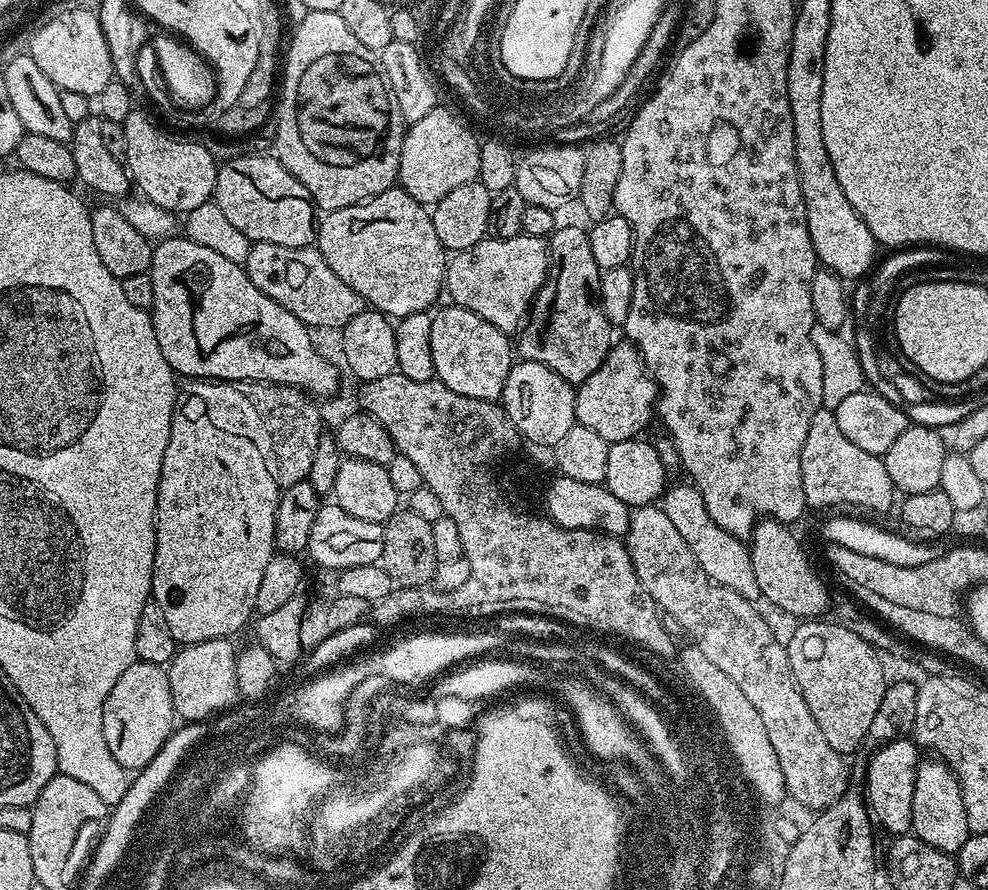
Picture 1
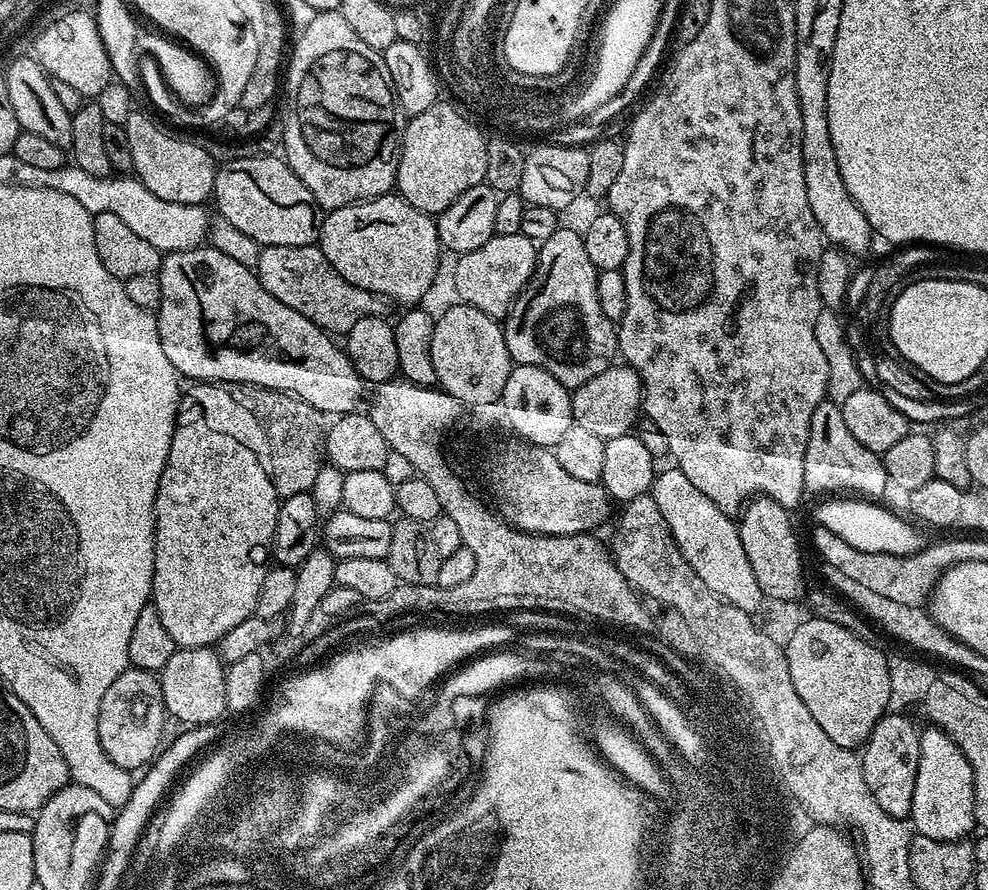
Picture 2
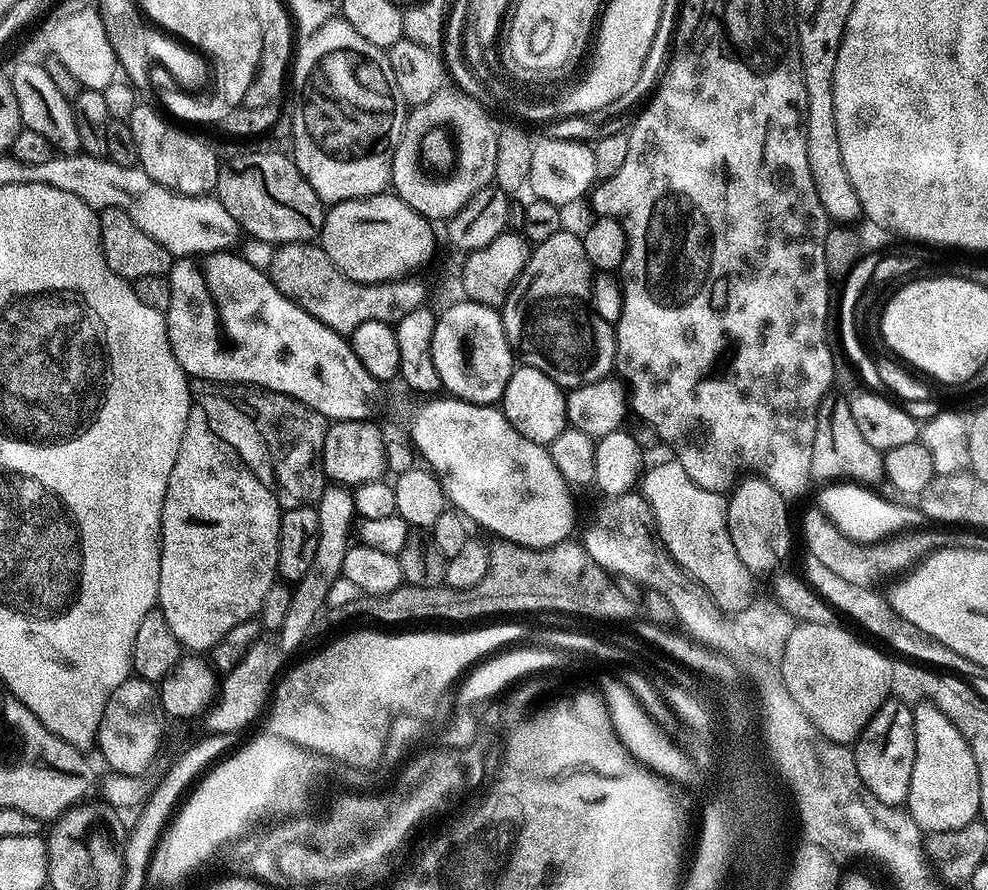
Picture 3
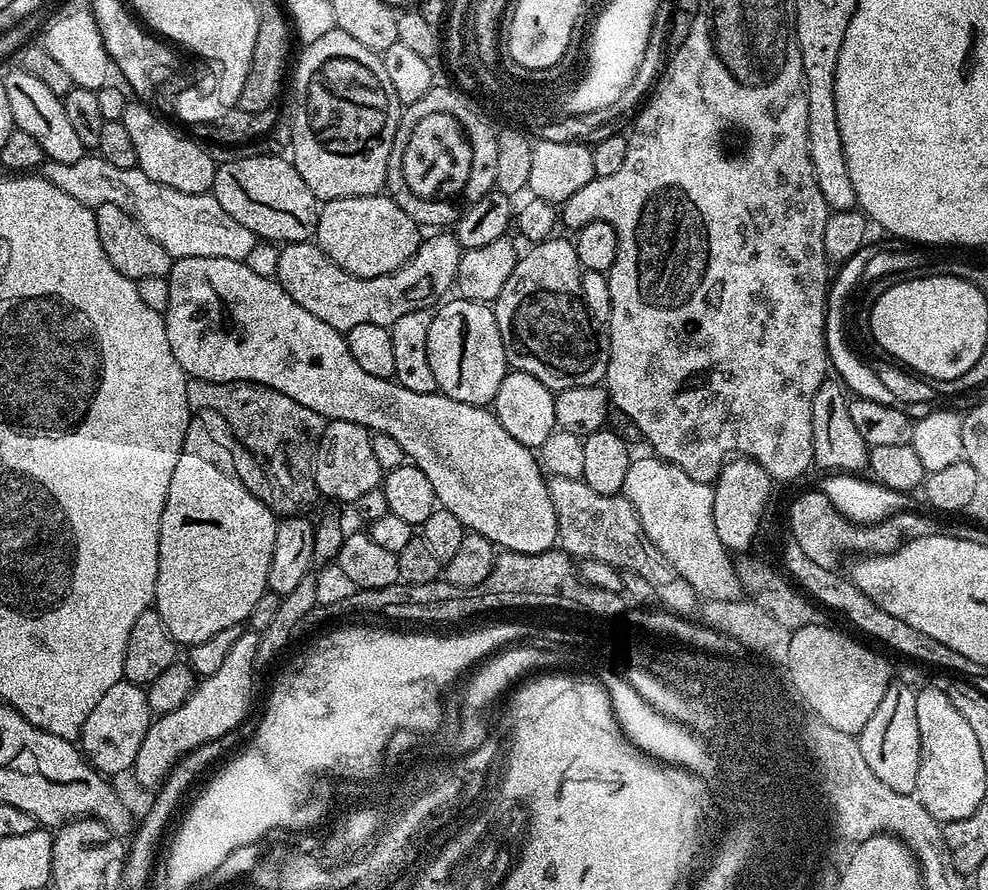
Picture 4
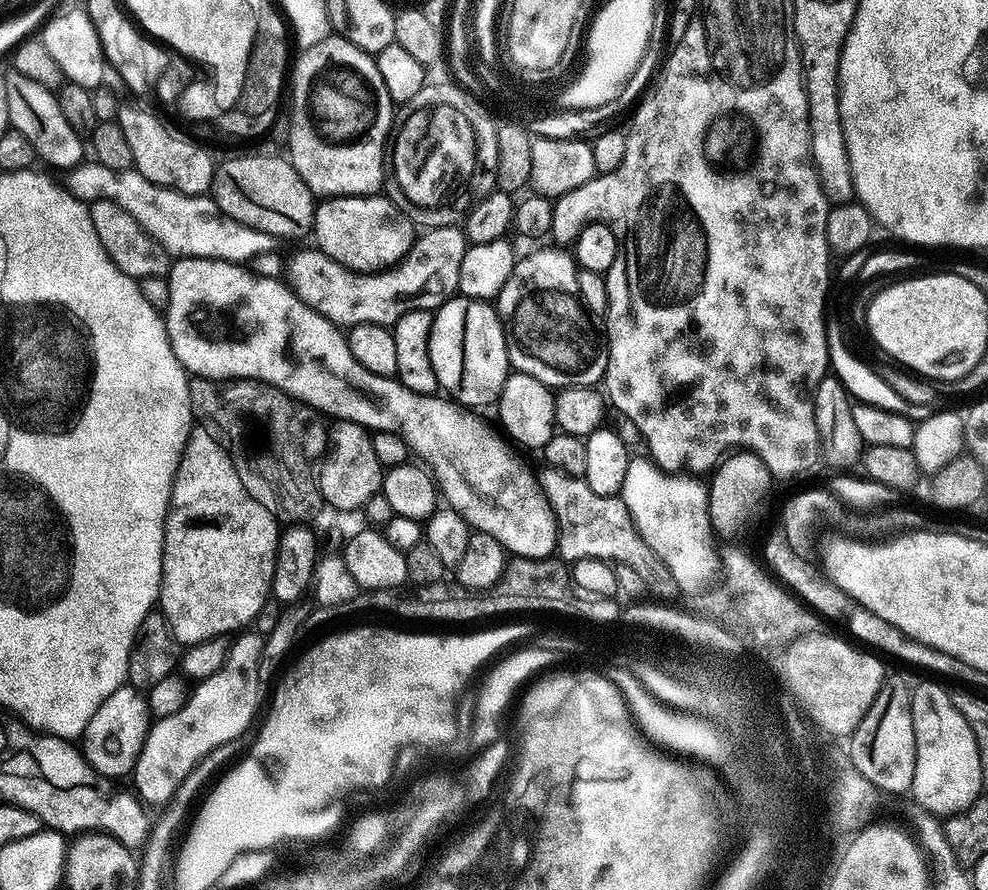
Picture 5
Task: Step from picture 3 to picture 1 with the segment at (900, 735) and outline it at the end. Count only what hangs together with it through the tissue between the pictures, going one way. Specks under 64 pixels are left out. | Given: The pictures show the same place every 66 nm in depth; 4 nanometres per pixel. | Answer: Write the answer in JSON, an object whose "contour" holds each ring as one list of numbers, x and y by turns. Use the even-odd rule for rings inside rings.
{"contour":[[901,738,881,744,868,764,868,792,866,803,874,817,889,832,889,837,907,836,912,832,912,811,914,810,914,782,916,769,921,763,921,753,911,739]]}

